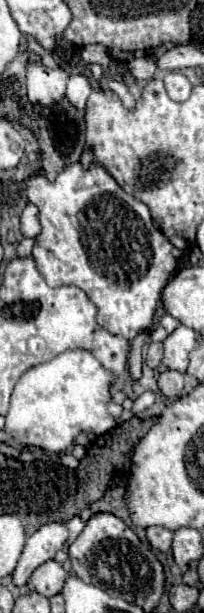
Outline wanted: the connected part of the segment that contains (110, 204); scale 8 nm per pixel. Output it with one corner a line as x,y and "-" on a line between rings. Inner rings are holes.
82,162
68,164
52,182
46,178
44,170
38,168
30,174
26,184
28,200
40,210
42,232
36,236
32,258
36,256
36,268
46,284
78,286
98,308
98,326
116,336
132,340
140,330
150,328
162,290
176,272
178,260
172,256
174,246
152,222
148,206
126,194
98,162
92,162
90,166
84,166

